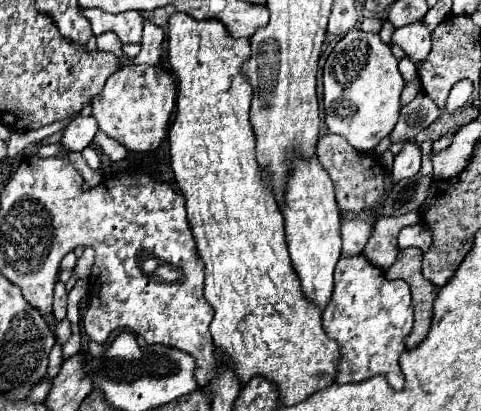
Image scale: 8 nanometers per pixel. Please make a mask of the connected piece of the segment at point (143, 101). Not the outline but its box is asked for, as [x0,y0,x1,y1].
[93,65,177,153]

